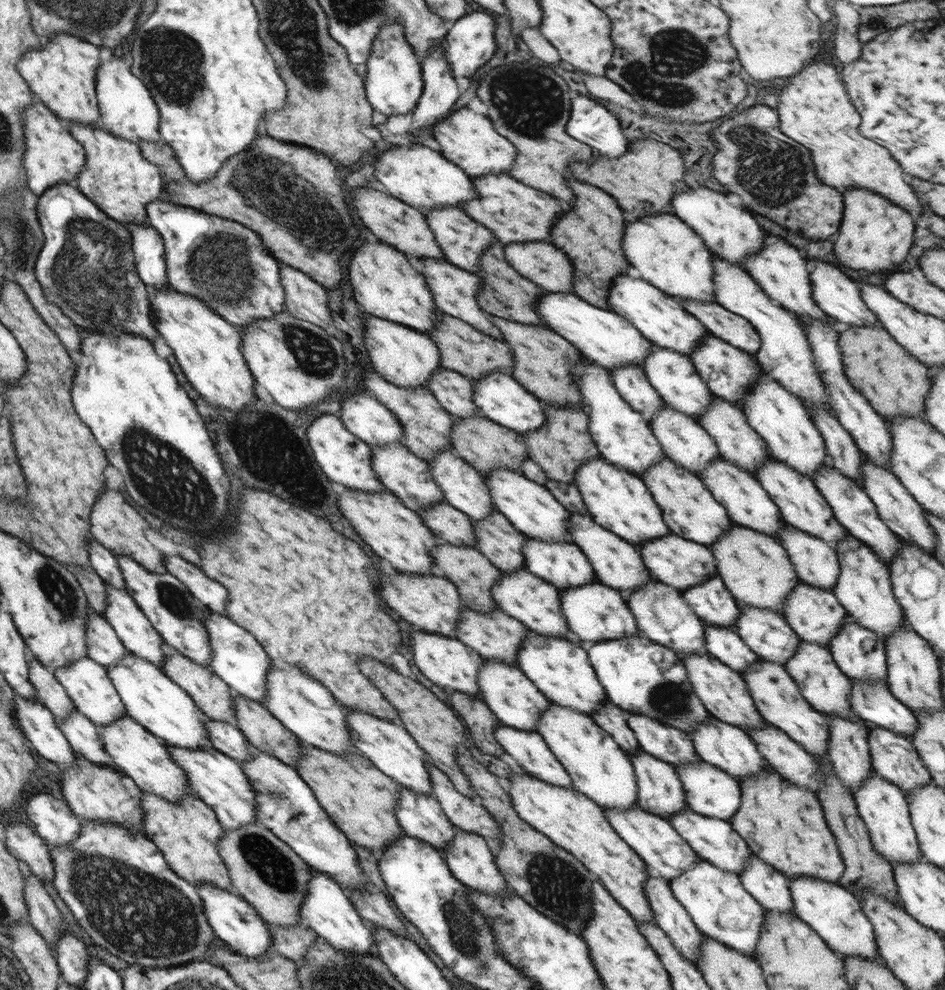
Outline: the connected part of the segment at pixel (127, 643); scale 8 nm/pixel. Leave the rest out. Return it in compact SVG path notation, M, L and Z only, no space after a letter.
M110 583L105 584L105 619L111 624L112 629L121 638L122 644L130 653L154 663L163 670L164 661L167 660L167 643L152 627L152 623L146 618L146 615L137 607L133 598L124 590L116 588Z

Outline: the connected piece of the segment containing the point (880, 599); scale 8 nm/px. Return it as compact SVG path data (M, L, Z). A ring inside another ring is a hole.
M850 533L845 536L845 539L838 541L834 547L841 571L831 591L847 610L847 614L866 630L886 639L896 630L904 628L905 613L894 596L889 568L879 554Z

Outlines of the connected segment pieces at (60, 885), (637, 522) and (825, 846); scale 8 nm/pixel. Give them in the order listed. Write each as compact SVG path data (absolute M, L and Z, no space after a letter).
M81 819L80 838L74 840L72 846L53 846L50 849L52 853L52 863L54 863L54 880L53 885L56 888L58 896L64 901L64 904L72 911L74 920L82 926L82 930L86 930L86 934L92 938L93 944L106 948L110 954L114 954L118 958L122 958L124 962L129 965L138 965L148 968L174 968L182 965L187 965L192 962L202 962L211 952L211 948L221 941L212 930L211 923L207 921L204 915L204 903L198 895L197 889L194 885L183 879L182 876L172 871L170 864L164 859L164 854L144 835L132 834L130 830L122 825L115 825L112 823L103 823L96 819Z
M598 456L584 461L579 466L573 481L573 485L580 491L580 496L591 517L600 526L611 530L626 542L638 547L644 541L671 533L664 522L662 510L637 474L621 469L619 466L609 463L604 457Z
M769 764L757 775L738 781L741 803L728 821L750 851L789 879L810 876L839 884L846 867L817 795L790 782Z

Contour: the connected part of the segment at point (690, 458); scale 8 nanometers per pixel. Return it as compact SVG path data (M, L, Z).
M664 405L649 421L650 429L652 429L654 436L661 444L665 456L671 458L675 463L683 466L685 469L698 474L704 470L716 457L719 456L717 444L713 438L704 431L704 428L698 424L697 420L674 410L670 405Z

